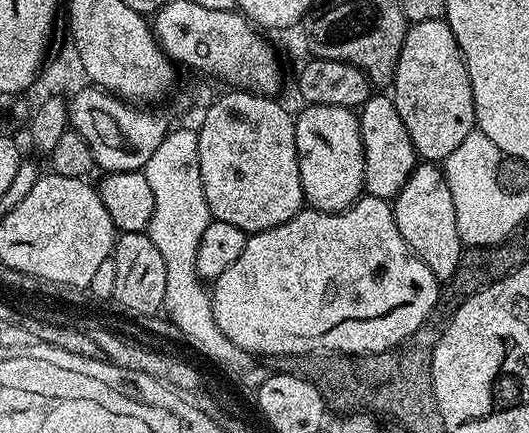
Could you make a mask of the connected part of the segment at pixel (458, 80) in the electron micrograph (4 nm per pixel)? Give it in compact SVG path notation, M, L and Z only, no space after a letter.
M446 18L421 21L408 26L407 36L401 45L397 61L393 98L397 105L397 113L401 113L405 129L409 129L415 154L420 160L446 161L449 153L453 153L453 149L457 149L457 145L461 145L461 141L465 141L465 137L469 137L469 133L476 130L475 102L469 73L463 60L463 51L457 45L457 37L453 37L453 29Z

